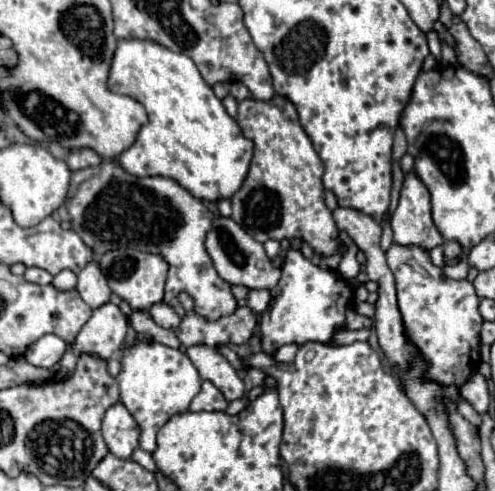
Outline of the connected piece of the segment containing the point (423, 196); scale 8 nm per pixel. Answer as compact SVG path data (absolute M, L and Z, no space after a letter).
M410 171L404 177L398 207L392 213L392 231L394 231L394 241L400 243L400 245L418 245L418 247L424 247L424 249L432 249L436 245L442 245L442 235L436 229L432 215L430 215L430 193L414 171Z

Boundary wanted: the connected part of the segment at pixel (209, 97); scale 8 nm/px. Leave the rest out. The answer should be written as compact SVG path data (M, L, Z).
M120 39L108 89L134 97L148 111L148 125L138 133L136 143L118 157L118 163L136 177L162 175L180 183L196 199L230 199L244 183L252 161L254 143L246 139L212 87L204 83L188 55L174 53L154 41Z

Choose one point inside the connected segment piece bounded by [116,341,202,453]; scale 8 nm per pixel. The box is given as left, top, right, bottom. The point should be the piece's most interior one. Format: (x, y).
(156, 382)

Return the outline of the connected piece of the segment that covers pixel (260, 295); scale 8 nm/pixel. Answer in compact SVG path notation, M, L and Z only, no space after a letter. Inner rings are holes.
M266 289L250 291L250 295L248 295L248 307L250 307L250 309L254 309L254 313L256 313L256 315L260 315L262 311L266 311L266 309L268 309L270 299L272 299L272 295L270 295L270 291L266 291Z

